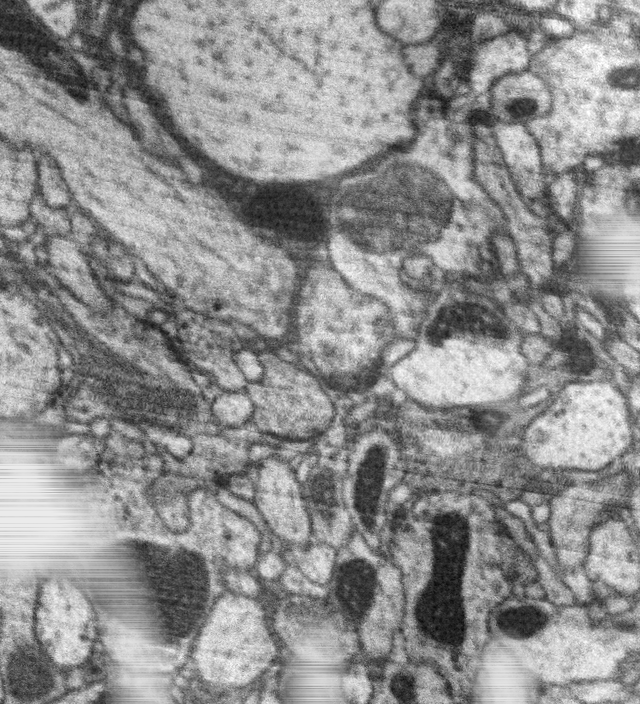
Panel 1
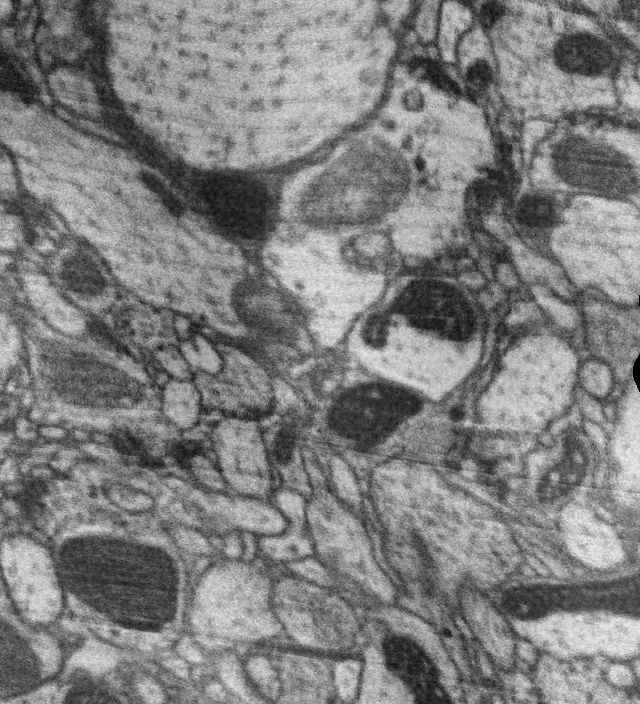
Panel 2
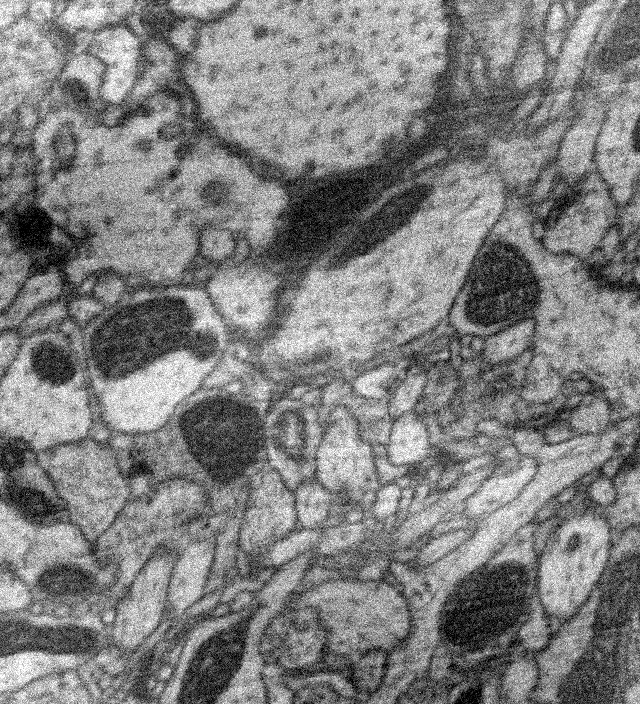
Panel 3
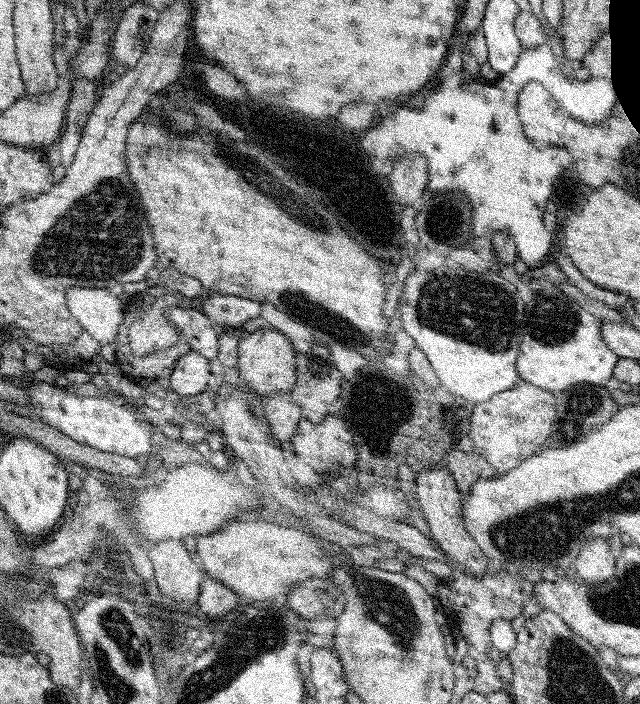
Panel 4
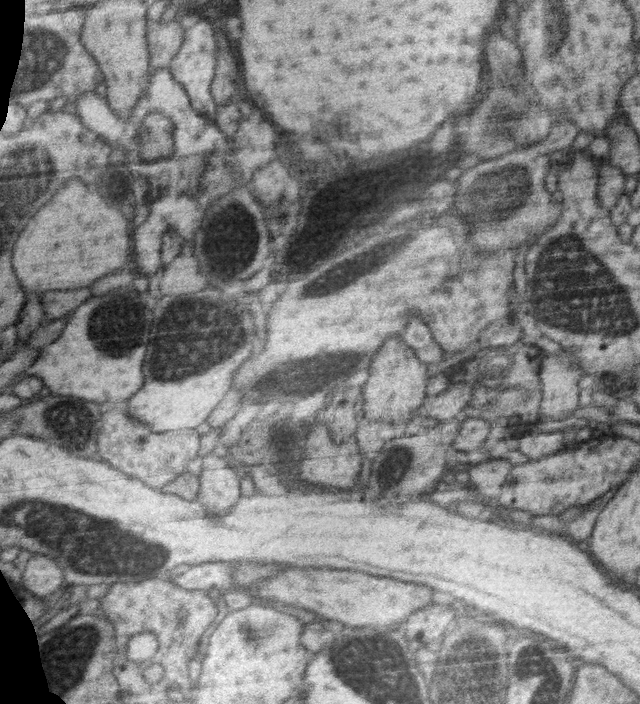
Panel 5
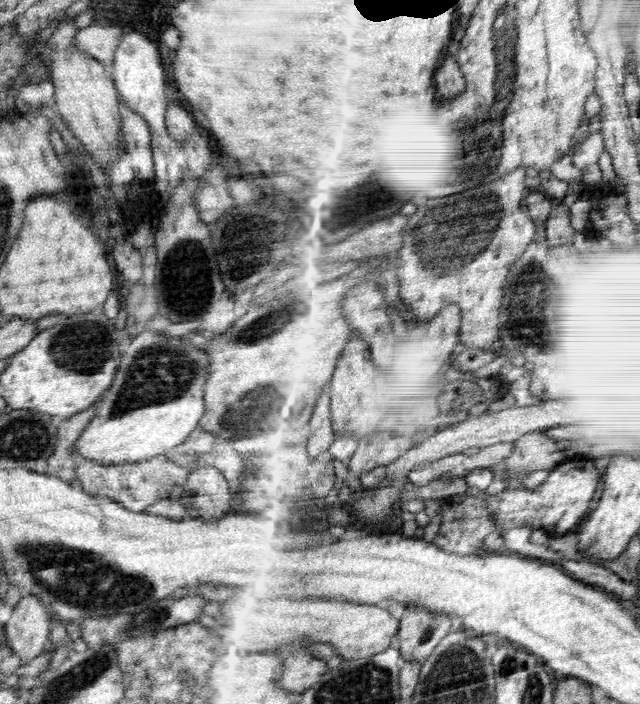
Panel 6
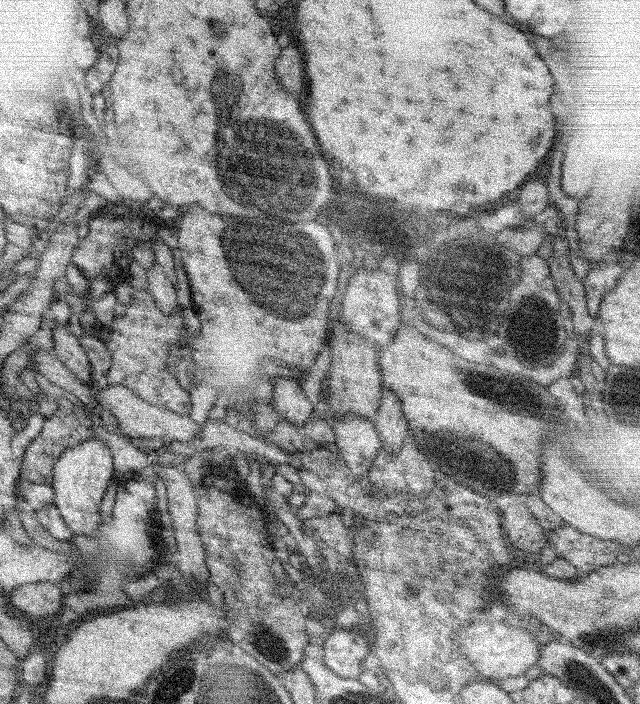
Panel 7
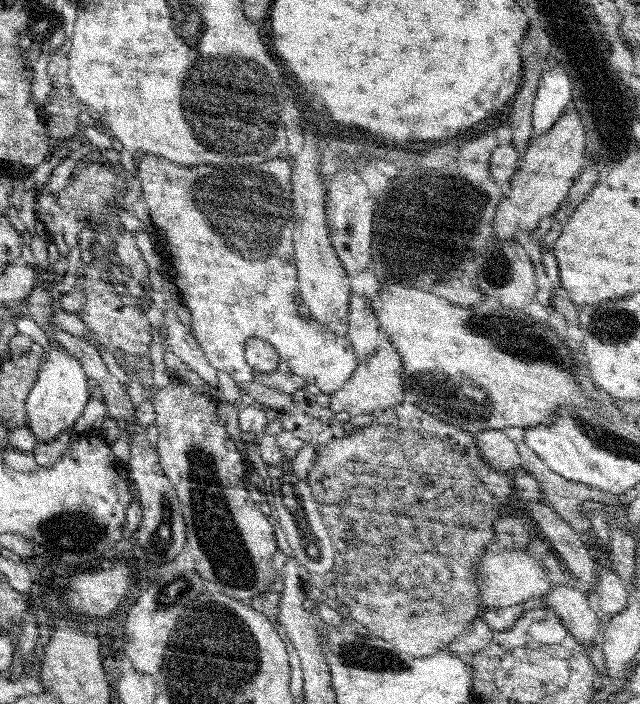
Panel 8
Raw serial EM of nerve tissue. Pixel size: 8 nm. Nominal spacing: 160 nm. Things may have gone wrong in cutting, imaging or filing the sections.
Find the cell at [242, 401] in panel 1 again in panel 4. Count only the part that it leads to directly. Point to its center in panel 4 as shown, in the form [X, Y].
[190, 376]

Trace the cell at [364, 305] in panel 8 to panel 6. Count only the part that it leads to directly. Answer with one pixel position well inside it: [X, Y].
[320, 428]

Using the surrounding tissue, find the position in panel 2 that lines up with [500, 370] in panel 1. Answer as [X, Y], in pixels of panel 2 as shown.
[439, 348]

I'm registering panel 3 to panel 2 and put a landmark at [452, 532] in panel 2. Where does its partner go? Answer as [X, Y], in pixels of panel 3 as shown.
[149, 555]

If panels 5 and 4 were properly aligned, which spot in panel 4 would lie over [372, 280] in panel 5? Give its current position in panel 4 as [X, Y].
[310, 235]

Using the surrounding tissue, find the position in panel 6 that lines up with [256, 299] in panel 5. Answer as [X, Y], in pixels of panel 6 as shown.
[228, 329]

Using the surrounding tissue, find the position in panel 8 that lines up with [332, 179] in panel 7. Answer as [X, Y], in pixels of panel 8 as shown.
[292, 117]

